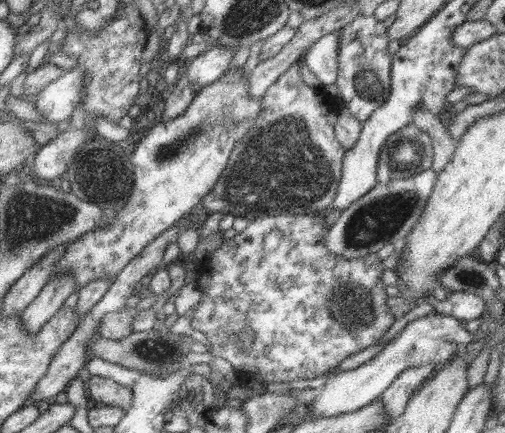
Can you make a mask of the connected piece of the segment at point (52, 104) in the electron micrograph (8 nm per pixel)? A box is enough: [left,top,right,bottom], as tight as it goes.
[31,67,84,126]

